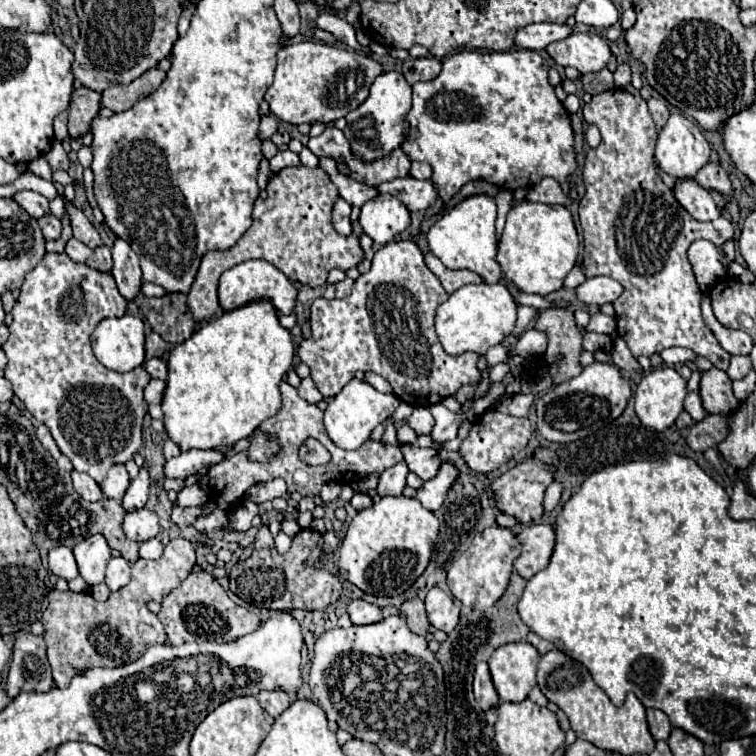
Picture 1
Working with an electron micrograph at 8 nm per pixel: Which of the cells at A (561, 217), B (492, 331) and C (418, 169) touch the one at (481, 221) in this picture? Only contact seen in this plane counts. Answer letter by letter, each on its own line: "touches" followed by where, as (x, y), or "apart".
A: touches (497, 261)
B: touches (493, 283)
C: apart

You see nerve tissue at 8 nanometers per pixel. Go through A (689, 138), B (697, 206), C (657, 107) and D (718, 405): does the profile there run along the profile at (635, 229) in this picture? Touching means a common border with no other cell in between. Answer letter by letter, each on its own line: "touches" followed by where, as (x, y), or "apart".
A: touches (654, 150)
B: touches (689, 213)
C: touches (651, 117)
D: touches (719, 368)

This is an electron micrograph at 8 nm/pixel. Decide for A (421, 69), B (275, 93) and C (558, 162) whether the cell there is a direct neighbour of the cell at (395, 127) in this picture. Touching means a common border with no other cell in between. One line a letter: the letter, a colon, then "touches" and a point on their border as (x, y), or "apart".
A: touches (405, 78)
B: touches (367, 95)
C: touches (407, 117)

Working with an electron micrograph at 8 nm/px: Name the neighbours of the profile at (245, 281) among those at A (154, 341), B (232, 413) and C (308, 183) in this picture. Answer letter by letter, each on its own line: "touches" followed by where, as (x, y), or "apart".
A: apart
B: touches (251, 302)
C: touches (243, 262)

